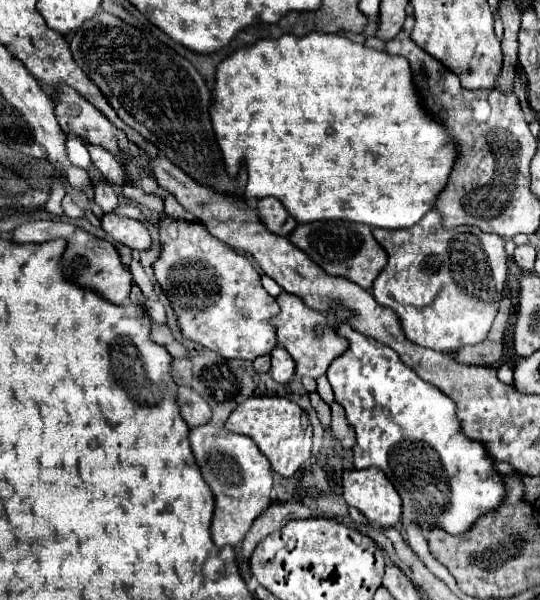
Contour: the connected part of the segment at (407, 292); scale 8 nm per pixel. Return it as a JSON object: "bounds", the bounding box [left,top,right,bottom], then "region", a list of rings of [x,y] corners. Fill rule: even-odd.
{"bounds":[372,208,508,354],"region":[[[436,208],[408,230],[372,228],[372,234],[388,252],[388,264],[374,280],[372,294],[378,304],[398,314],[410,342],[444,354],[484,342],[508,278],[508,256],[500,236],[484,234],[476,226],[446,230]]]}

